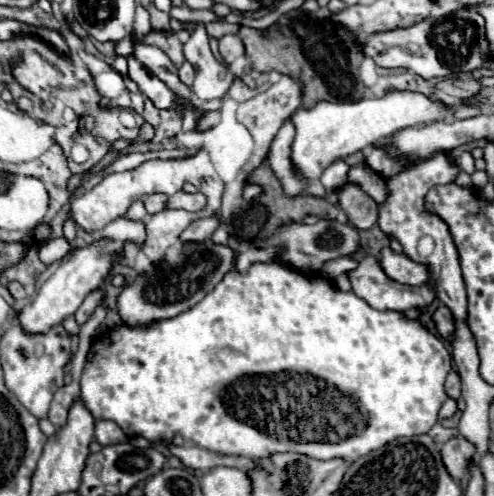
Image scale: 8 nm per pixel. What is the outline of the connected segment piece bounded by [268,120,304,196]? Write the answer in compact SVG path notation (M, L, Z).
M288 120L280 132L276 134L272 146L270 146L270 152L268 152L268 162L270 162L270 168L274 170L274 174L280 178L284 190L288 192L288 196L296 196L296 194L302 194L302 184L298 182L298 178L294 176L292 172L292 164L290 164L290 144L294 140L294 126L292 122Z

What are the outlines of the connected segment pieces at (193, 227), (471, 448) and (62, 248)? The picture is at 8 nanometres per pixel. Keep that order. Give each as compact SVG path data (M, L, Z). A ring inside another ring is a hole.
M204 218L204 220L196 220L196 224L190 224L182 234L180 240L182 242L208 242L214 234L214 230L218 228L218 218Z
M456 436L456 438L448 440L440 452L442 452L442 460L444 460L450 476L454 480L460 480L470 470L470 464L476 456L476 446L472 442L468 442L466 438Z
M54 238L54 240L46 240L42 246L40 246L40 260L48 266L60 258L64 258L68 254L68 246L66 246L66 240L64 238Z

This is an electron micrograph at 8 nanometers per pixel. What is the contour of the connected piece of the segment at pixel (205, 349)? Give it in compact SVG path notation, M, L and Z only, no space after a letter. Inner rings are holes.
M272 262L272 264L252 264L248 274L244 276L238 274L236 270L230 270L200 304L196 304L194 308L182 312L172 320L162 320L148 328L120 326L108 332L106 336L94 340L82 372L80 392L86 408L94 414L96 420L112 420L128 436L132 434L144 436L150 442L158 442L158 438L162 436L166 440L172 440L174 434L182 434L194 444L218 454L266 458L276 452L300 452L318 460L330 460L330 458L358 460L360 456L366 456L368 452L382 448L384 444L396 438L426 434L438 422L438 410L448 398L444 392L444 380L450 374L450 370L452 366L446 344L440 338L432 336L416 320L406 320L398 312L374 310L354 292L340 292L336 284L328 278L310 276L298 272L296 268Z

